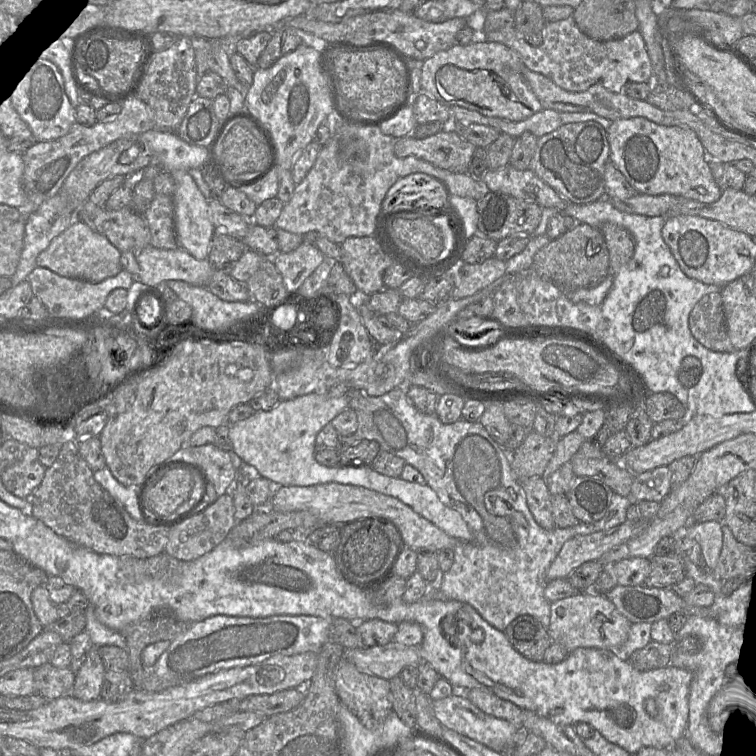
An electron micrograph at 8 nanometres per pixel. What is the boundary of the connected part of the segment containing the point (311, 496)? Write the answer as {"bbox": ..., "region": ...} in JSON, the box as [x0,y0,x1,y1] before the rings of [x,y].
{"bbox":[269,482,459,552],"region":[[[329,482],[311,486],[276,486],[269,509],[275,512],[308,510],[324,524],[345,525],[364,518],[383,518],[391,521],[400,531],[402,547],[419,551],[439,552],[452,549],[459,542],[432,522],[416,513],[399,499],[361,486]]]}

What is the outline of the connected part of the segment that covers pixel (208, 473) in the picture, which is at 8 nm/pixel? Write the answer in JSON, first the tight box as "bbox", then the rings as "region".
{"bbox":[174,444,239,508],"region":[[[214,444],[183,447],[174,457],[194,461],[203,469],[207,485],[200,508],[206,508],[220,496],[230,492],[234,483],[239,480],[238,470],[234,467],[229,453]]]}

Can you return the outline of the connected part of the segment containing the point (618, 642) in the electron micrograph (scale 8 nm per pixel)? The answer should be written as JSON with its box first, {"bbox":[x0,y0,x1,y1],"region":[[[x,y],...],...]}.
{"bbox":[547,592,632,653],"region":[[[579,592],[576,595],[550,603],[550,624],[547,630],[553,642],[560,644],[568,653],[577,648],[598,648],[617,651],[627,640],[632,623],[624,617],[605,595]]]}

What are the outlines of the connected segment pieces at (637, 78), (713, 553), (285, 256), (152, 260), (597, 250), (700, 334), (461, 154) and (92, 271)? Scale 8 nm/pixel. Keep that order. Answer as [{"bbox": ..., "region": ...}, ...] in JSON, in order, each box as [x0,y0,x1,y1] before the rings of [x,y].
[{"bbox":[485,6,653,93],"region":[[[571,6],[544,7],[543,42],[539,46],[531,46],[514,27],[488,32],[485,40],[502,43],[514,50],[528,69],[542,74],[570,92],[583,92],[592,85],[600,84],[613,93],[619,93],[628,82],[653,81],[651,61],[638,30],[619,39],[593,40],[580,31],[573,13],[574,8]]]},{"bbox":[683,521,722,571],"region":[[[720,521],[691,522],[683,532],[700,545],[702,555],[710,571],[714,571],[722,548],[721,525]]]},{"bbox":[273,242,325,293],"region":[[[304,242],[292,252],[279,251],[273,256],[273,263],[282,275],[288,293],[297,292],[303,282],[324,260],[325,256],[319,249]]]},{"bbox":[135,245,216,288],"region":[[[148,245],[136,254],[136,259],[140,272],[135,280],[149,288],[168,280],[206,287],[216,271],[208,259],[198,260],[181,248],[167,250]]]},{"bbox":[532,223,611,293],"region":[[[576,223],[572,230],[551,240],[535,254],[532,272],[553,283],[564,293],[600,284],[611,274],[609,251],[603,234],[598,228]]]},{"bbox":[689,292,734,352],"region":[[[719,292],[702,297],[689,315],[693,337],[704,347],[715,352],[734,352],[727,333],[726,320]]]},{"bbox":[394,131,476,173],"region":[[[440,131],[423,139],[416,139],[410,136],[396,138],[394,154],[398,158],[415,156],[427,161],[432,165],[446,169],[454,173],[467,173],[470,161],[475,152],[476,146],[462,139],[455,131]]]},{"bbox":[36,219,123,283],"region":[[[75,219],[64,232],[51,241],[50,245],[38,255],[36,264],[61,276],[92,283],[113,277],[123,269],[121,251],[105,236],[80,219]]]}]

